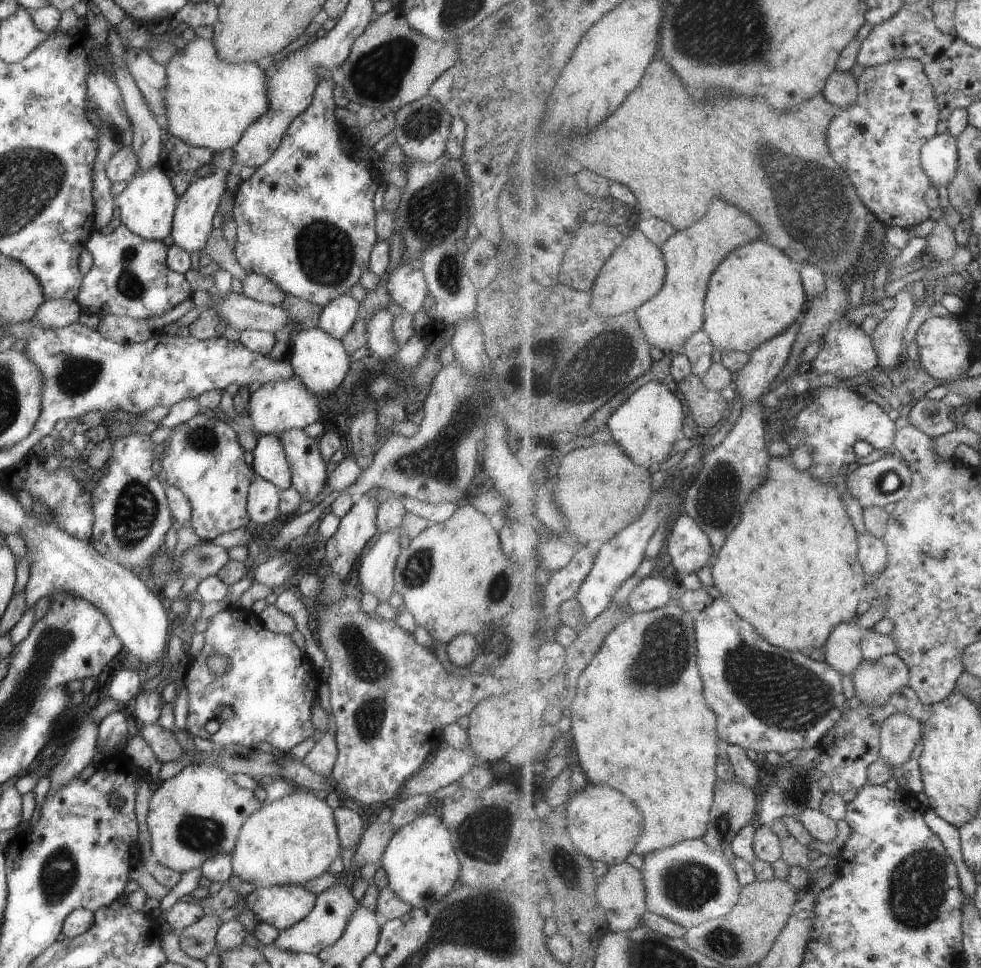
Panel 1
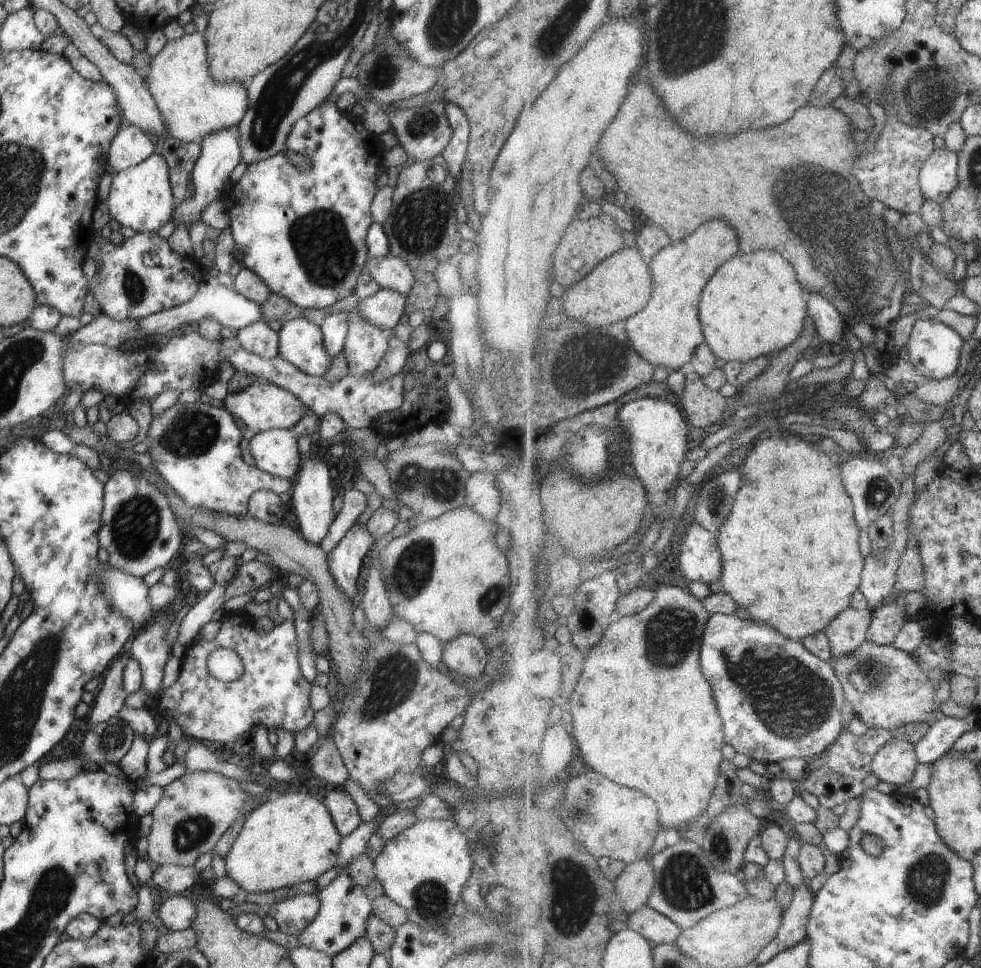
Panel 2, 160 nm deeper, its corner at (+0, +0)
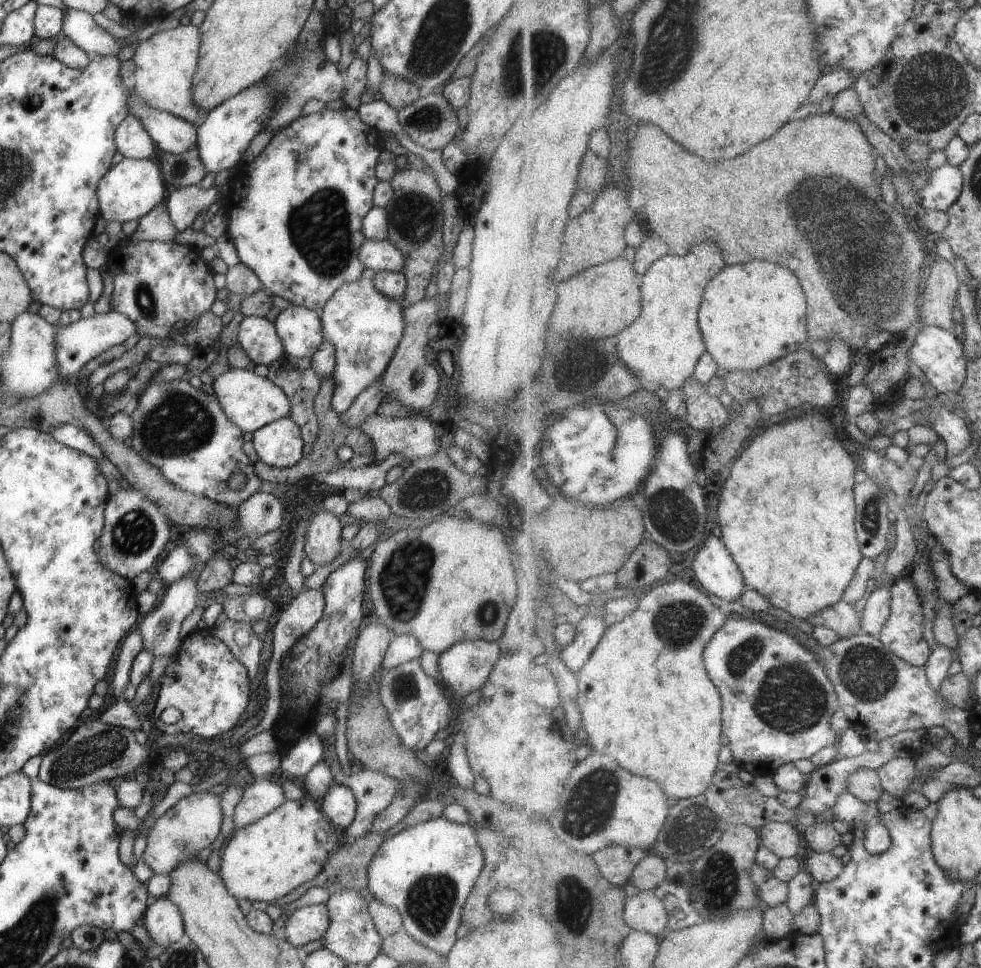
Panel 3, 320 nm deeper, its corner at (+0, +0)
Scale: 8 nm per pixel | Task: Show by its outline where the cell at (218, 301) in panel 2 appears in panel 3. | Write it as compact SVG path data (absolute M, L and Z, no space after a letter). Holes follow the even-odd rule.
M111 308L103 314L95 313L62 327L55 325L54 328L54 357L57 372L63 378L76 375L88 360L136 333L134 324L125 315Z

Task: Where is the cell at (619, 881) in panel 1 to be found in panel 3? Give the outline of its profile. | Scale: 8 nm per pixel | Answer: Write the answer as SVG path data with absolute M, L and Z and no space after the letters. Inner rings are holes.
M649 852L637 865L629 882L630 890L654 891L668 878L668 864L658 853Z

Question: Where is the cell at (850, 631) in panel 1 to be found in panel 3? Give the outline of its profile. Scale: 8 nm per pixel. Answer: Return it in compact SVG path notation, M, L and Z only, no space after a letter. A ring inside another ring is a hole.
M843 600L832 607L824 608L815 615L811 622L835 631L841 639L848 639L855 634L863 634L861 614L855 612L852 604Z

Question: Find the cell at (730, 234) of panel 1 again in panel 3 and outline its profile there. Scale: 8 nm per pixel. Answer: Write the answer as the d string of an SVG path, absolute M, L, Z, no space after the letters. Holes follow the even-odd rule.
M715 244L694 245L685 256L669 254L651 265L642 276L642 313L631 327L617 336L616 354L621 364L636 377L640 386L654 392L658 386L668 391L682 390L695 377L697 363L706 353L698 325L700 304L709 283L723 270L725 262Z

